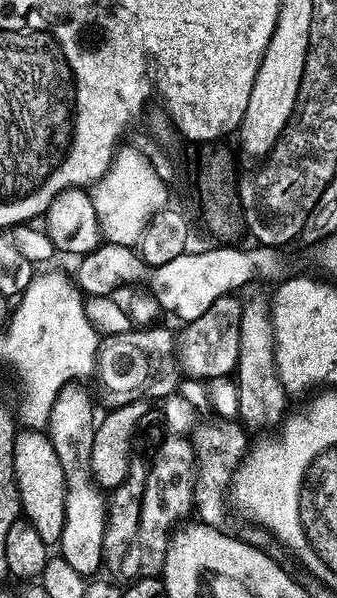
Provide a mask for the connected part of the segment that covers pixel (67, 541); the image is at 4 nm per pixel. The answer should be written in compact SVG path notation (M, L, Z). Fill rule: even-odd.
M72 383L58 393L47 424L47 434L57 452L66 487L65 521L62 537L57 544L59 555L80 575L91 577L98 568L102 568L104 562L102 543L107 528L109 503L92 471L93 439L97 423L93 419L93 403L83 388L80 384Z

